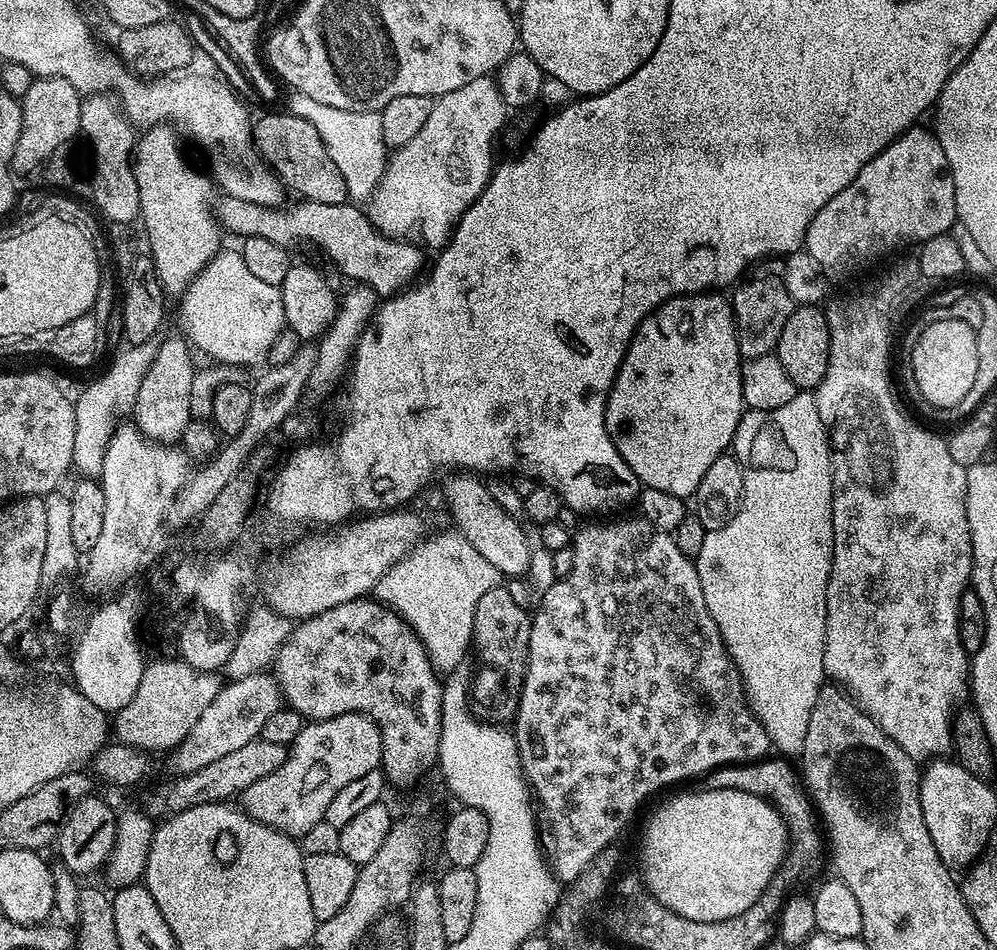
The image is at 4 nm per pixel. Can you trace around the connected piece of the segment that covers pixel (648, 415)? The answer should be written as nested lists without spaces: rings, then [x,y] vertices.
[[[715,291],[693,292],[660,304],[638,326],[612,383],[606,406],[606,430],[626,466],[646,488],[685,498],[695,497],[702,474],[714,458],[729,451],[740,417],[746,409],[742,398],[742,357],[736,341],[732,306]]]

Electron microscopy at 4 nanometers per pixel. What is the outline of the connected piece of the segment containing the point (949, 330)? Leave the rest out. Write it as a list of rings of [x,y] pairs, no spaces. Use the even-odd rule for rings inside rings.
[[[962,321],[934,322],[923,330],[910,351],[910,357],[910,375],[917,382],[918,390],[926,402],[936,408],[958,406],[970,386],[974,386],[974,374],[978,374],[976,330]]]

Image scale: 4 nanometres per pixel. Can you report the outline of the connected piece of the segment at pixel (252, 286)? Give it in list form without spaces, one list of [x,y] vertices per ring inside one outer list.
[[[221,250],[216,253],[210,263],[204,267],[200,273],[198,273],[187,290],[184,291],[183,295],[179,297],[178,300],[178,326],[177,328],[197,349],[201,348],[208,356],[213,356],[213,361],[219,362],[221,364],[234,364],[237,366],[249,366],[248,364],[260,364],[263,365],[268,358],[268,351],[270,346],[274,346],[274,338],[278,338],[280,332],[285,331],[286,325],[284,322],[284,311],[282,310],[282,294],[279,288],[270,286],[270,282],[262,282],[260,279],[252,273],[246,266],[246,262],[242,257],[240,257],[239,251],[232,250],[232,252],[227,252],[227,250]]]

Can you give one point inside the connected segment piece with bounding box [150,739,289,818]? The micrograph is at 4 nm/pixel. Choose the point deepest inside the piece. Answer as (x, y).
(216, 783)

